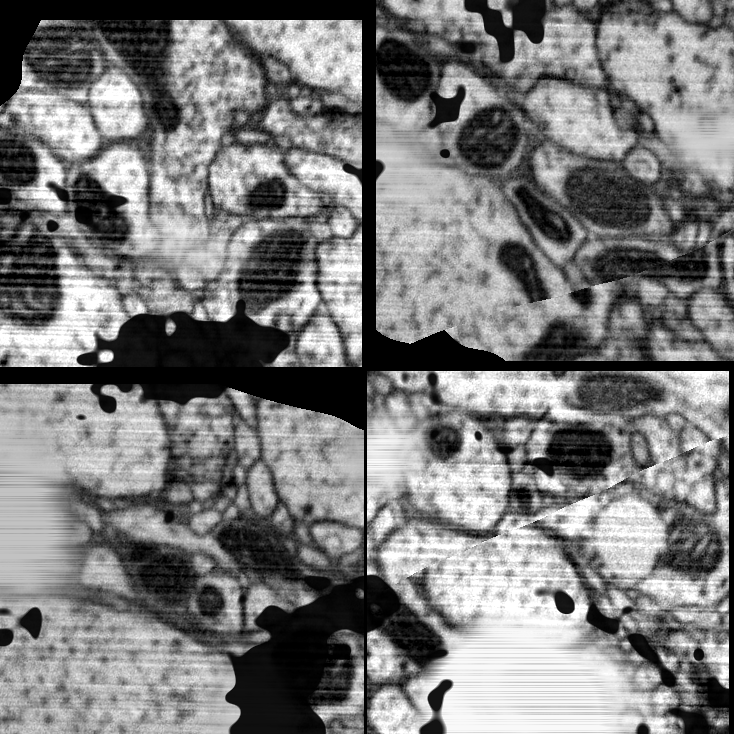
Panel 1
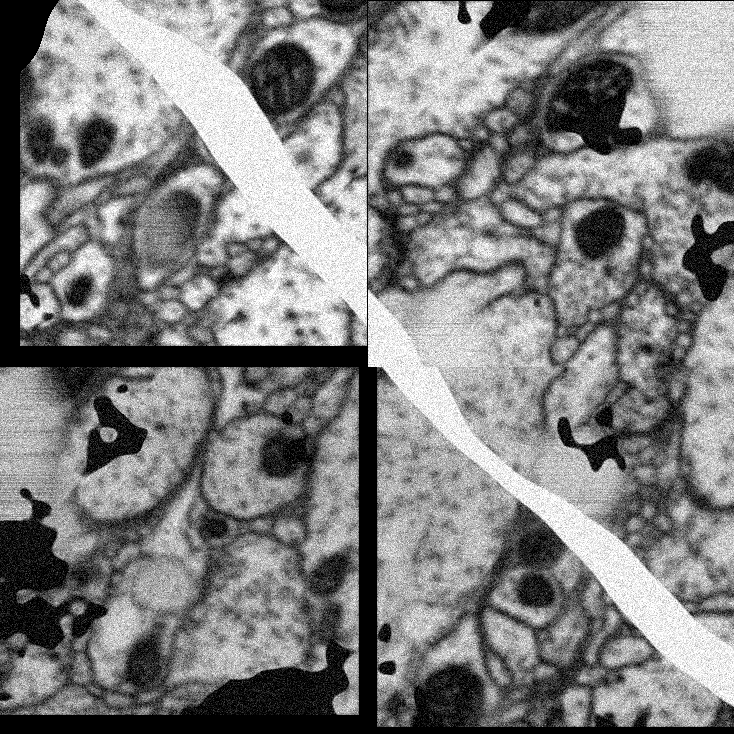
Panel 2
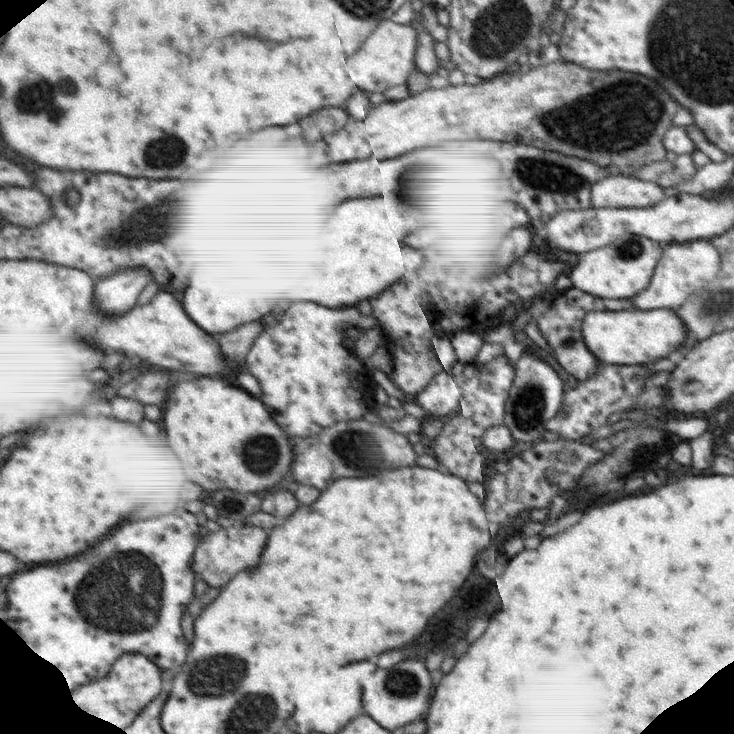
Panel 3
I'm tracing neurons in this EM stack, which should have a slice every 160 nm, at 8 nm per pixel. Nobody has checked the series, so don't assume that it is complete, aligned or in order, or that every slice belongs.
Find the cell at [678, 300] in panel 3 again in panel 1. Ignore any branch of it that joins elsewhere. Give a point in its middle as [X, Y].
[65, 125]

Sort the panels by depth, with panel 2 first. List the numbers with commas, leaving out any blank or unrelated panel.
2, 1, 3

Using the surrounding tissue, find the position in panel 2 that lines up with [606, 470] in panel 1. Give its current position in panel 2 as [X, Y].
[252, 614]

